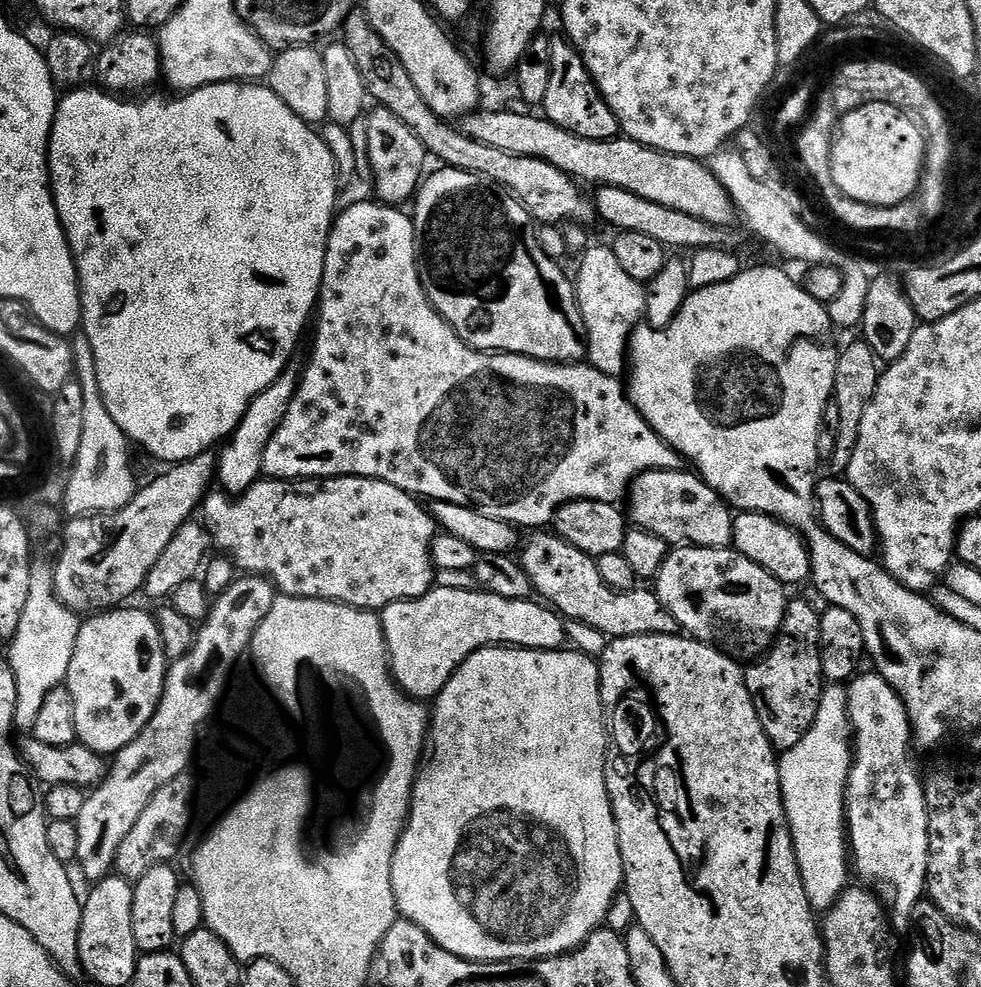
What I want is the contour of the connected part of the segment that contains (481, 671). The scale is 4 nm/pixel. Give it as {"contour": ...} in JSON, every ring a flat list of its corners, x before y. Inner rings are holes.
{"contour":[[511,646,483,648,462,662,462,666,436,697,434,707,430,712,430,755,416,773,416,785,412,787,412,809,408,811,408,823,394,850,392,889,397,913,417,924,442,950,463,960,527,962,565,956,567,952,581,948,590,934,605,927,610,906,622,891,624,883,616,819,604,777,610,729,600,693,599,663,593,657,575,650,540,652,537,648]]}

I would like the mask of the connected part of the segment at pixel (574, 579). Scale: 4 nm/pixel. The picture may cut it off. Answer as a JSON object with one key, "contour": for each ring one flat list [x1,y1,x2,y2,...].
{"contour":[[540,530,529,536,532,537,529,538,528,545,526,545,527,540,523,545,523,548,525,547,524,556,522,555,524,569,530,578,533,589,539,595,541,592,545,596,543,599,561,616,568,620,586,622,586,626,594,626,594,630,602,630,602,634,606,634,610,638,617,636,645,636,646,634,674,636,681,631,680,624,674,618,674,614,670,614,670,610,666,610,666,606,662,606,662,602,656,596,655,591,648,589,647,592,644,589,647,587,637,586,631,592,618,592,609,586,606,578,602,578,596,560,587,556,582,550,578,550,578,546,570,546,570,542,566,542,562,537,548,530]]}

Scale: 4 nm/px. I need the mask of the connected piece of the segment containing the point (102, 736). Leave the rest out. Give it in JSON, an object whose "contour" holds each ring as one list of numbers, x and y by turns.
{"contour":[[132,606,95,613,81,623,64,683,74,700,77,741,103,756,114,756,120,752,150,722,164,693,169,665,155,615,151,611,139,612,128,607]]}

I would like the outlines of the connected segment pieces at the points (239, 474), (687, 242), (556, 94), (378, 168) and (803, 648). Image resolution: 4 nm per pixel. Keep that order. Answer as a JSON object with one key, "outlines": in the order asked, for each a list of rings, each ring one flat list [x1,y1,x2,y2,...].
{"outlines":[[[289,364,277,380,270,382,270,386,266,386,266,390,262,390,262,394,258,394,254,402,250,402,247,414,242,417,231,436,227,437,226,443,219,449,216,475,219,487,229,496,240,496,253,488,262,478,266,446,270,446,274,430,282,426,282,418,286,418,286,410,290,410,290,402,294,402,294,394,300,385,302,368,298,364]],[[600,186,595,189,594,203,596,215,601,221,622,232,646,234,662,242,665,249,688,248,726,248,733,242,732,232,727,228,716,228,710,222,702,222,702,218,694,218,690,214,682,214,682,210,670,210,670,206,658,206,658,202,646,202,646,198,638,198,638,194,630,194,630,190,622,190,618,186]],[[560,34,550,39,550,86,546,90,542,112,547,120,562,126,562,130,570,130,570,134,578,134,578,138,614,140,621,135,614,110,610,110,606,98,602,98,578,50]],[[376,106,373,109,373,112,371,109,367,113,366,124,368,120,368,164,372,167,372,180,376,183,375,199,382,204,404,206,407,200,409,203,420,191,425,179,426,153,414,130,410,130,410,126,402,122,402,118,386,108]],[[789,599,776,639,759,659,752,662,757,664,747,665,744,674,762,730,766,730,766,738,770,738,773,748,780,754,789,752,802,742,818,714,820,695,826,687,820,657,820,617,818,608,816,612,810,601]]]}

